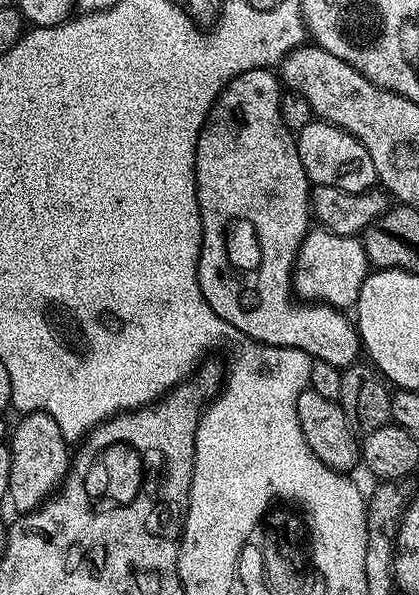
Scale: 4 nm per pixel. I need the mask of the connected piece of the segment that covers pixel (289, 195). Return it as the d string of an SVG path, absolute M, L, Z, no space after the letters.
M254 69L237 75L219 93L215 106L212 107L207 122L203 124L201 135L197 139L197 151L195 152L195 186L197 187L197 203L201 215L201 227L203 228L203 246L199 252L199 286L201 295L205 295L205 303L213 307L216 315L225 323L232 325L244 338L261 345L274 345L277 349L300 349L305 351L316 361L333 363L340 367L356 364L358 353L361 353L359 330L353 324L352 318L342 309L335 309L331 305L318 303L300 303L293 296L293 274L295 272L295 260L299 254L299 248L313 225L313 186L305 167L301 163L299 154L299 142L296 134L286 125L282 118L282 103L285 96L285 86L278 72L271 69Z

